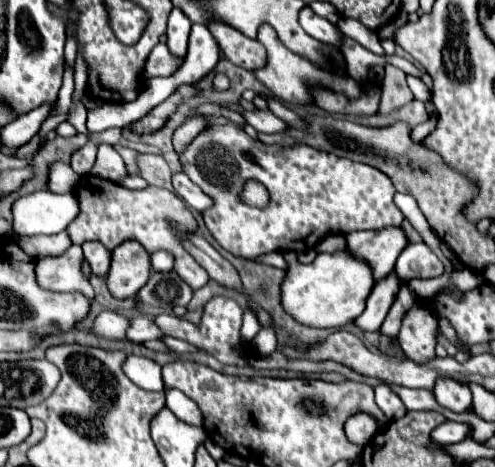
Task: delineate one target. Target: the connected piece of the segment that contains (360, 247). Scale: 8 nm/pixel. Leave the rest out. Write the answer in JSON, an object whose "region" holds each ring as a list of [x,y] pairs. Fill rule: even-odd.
{"region":[[[401,228],[351,232],[347,236],[347,252],[363,258],[371,266],[375,282],[383,280],[393,272],[395,260],[405,248],[405,244],[407,238]]]}

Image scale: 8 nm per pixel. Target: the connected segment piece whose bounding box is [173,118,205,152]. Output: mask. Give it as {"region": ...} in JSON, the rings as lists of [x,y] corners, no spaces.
{"region":[[[189,118],[183,126],[179,126],[177,132],[175,132],[175,136],[173,136],[175,152],[183,152],[185,144],[189,144],[203,128],[205,128],[205,122],[201,118]]]}

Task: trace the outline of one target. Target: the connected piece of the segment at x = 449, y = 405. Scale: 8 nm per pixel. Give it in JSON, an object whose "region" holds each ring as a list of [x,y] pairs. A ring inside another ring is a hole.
{"region":[[[437,380],[435,384],[435,400],[439,406],[451,412],[469,412],[473,408],[473,396],[469,386],[455,380]]]}

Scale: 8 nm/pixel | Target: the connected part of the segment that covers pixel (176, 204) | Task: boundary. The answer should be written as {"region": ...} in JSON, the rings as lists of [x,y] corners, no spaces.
{"region":[[[81,176],[75,192],[79,202],[77,218],[67,226],[67,234],[73,244],[101,242],[111,252],[125,240],[137,240],[149,254],[157,250],[173,252],[175,272],[193,288],[199,290],[207,284],[207,272],[185,252],[183,240],[189,234],[197,234],[197,222],[189,206],[173,192],[157,186],[147,186],[143,190],[129,190],[117,182],[99,176]]]}

